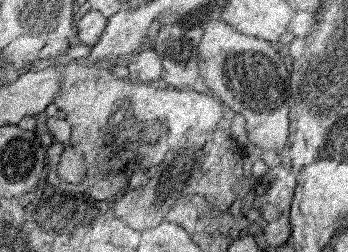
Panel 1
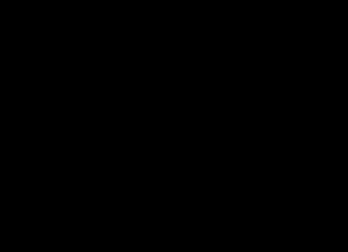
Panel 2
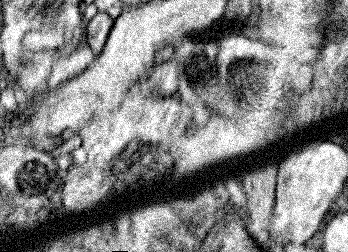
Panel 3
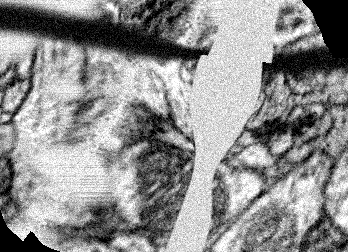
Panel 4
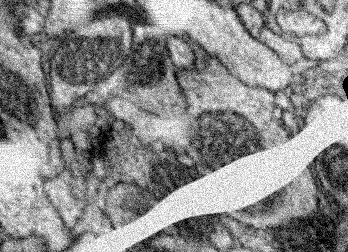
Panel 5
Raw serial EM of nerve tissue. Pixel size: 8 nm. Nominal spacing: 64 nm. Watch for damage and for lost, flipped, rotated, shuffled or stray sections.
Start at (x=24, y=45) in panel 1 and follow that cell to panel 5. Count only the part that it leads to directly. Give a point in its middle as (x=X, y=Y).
(x=299, y=23)

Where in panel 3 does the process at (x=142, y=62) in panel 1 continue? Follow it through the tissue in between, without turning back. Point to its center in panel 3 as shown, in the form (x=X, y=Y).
(x=165, y=81)

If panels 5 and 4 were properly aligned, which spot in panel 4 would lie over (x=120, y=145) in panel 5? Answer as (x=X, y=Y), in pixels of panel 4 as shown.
(x=267, y=113)

